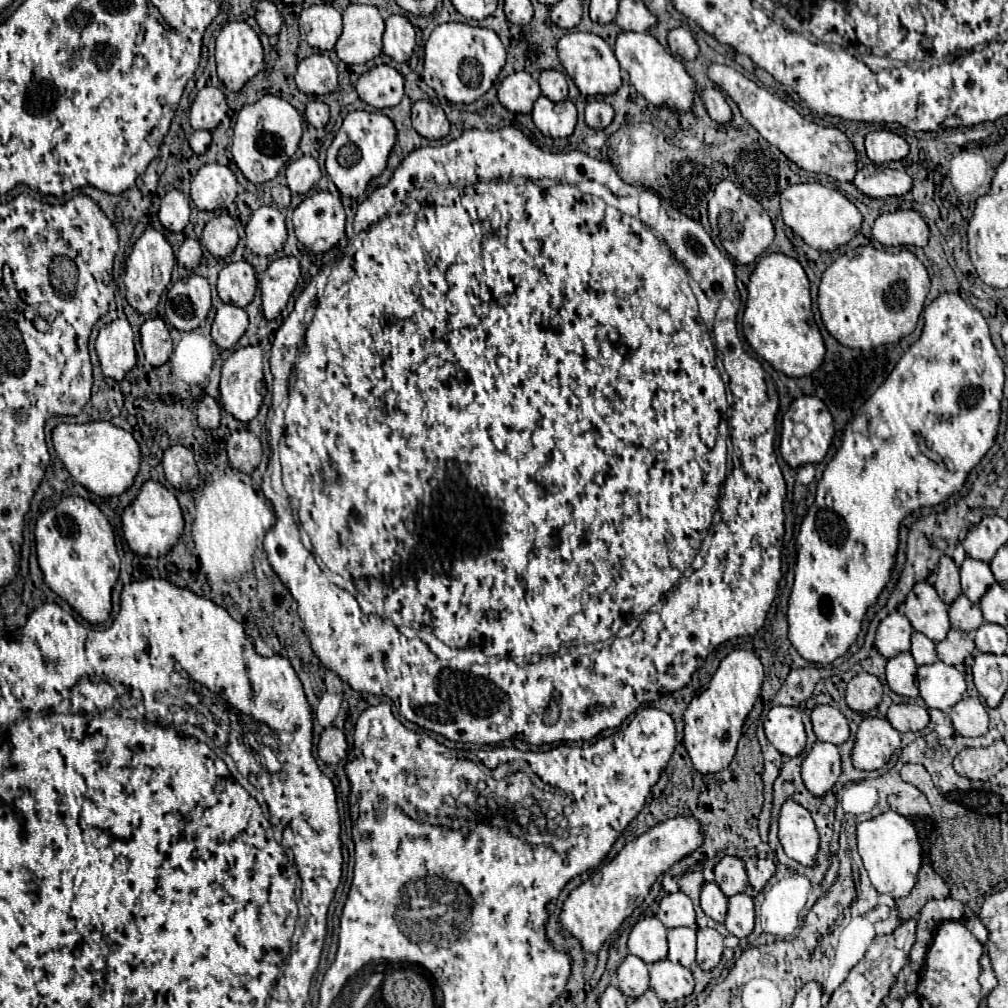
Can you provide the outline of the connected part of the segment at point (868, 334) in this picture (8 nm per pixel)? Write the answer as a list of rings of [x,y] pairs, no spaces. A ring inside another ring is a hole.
[[[861,245],[837,257],[823,271],[817,307],[823,325],[841,345],[873,349],[897,343],[915,331],[929,289],[929,273],[911,251],[879,251],[873,245]]]

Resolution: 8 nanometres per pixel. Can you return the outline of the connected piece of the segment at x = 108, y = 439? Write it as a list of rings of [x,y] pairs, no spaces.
[[[91,421],[91,423],[61,423],[51,431],[55,451],[69,475],[81,483],[85,489],[101,495],[121,495],[135,479],[141,463],[139,445],[131,433],[121,427],[111,425],[109,421]]]

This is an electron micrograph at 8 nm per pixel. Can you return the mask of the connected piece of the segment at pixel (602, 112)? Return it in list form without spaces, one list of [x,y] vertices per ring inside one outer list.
[[[589,101],[585,107],[585,123],[591,129],[605,129],[613,121],[613,107],[605,101]]]

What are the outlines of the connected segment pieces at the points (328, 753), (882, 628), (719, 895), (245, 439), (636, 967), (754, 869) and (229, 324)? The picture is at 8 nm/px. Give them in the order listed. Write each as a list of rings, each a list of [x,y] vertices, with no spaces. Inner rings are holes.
[[[327,727],[317,745],[317,753],[323,763],[337,765],[347,755],[347,739],[345,739],[343,731],[337,727]],[[319,747],[321,747],[321,751],[319,751]]]
[[[893,611],[879,623],[875,631],[875,647],[883,657],[891,659],[901,651],[909,651],[911,633],[913,627],[909,619],[905,619],[905,615],[901,615],[899,611]]]
[[[703,883],[701,887],[701,909],[715,921],[725,921],[727,915],[727,895],[717,887],[717,883]]]
[[[241,429],[231,433],[231,437],[227,439],[227,455],[229,455],[229,463],[233,469],[243,471],[243,473],[251,473],[259,461],[261,461],[261,441],[255,433],[251,433],[249,429]]]
[[[627,955],[617,969],[619,989],[627,997],[639,997],[649,989],[647,963],[635,955]]]
[[[753,855],[745,861],[745,867],[747,867],[747,875],[749,875],[749,887],[745,889],[745,893],[749,897],[755,897],[765,887],[765,883],[773,877],[775,863],[771,859]]]
[[[221,303],[213,319],[211,337],[219,345],[219,349],[231,349],[241,339],[247,325],[249,323],[245,309],[231,303]]]

